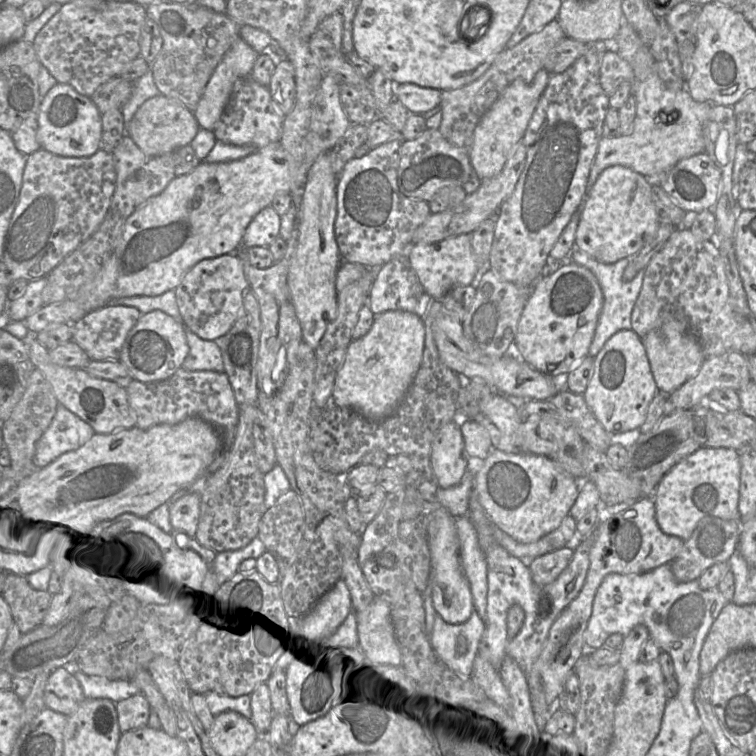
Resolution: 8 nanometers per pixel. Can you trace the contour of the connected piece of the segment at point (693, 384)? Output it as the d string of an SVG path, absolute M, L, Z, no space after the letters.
M729 351L705 358L698 373L667 396L664 415L698 405L713 390L731 388L739 391L744 388L751 380L746 356Z

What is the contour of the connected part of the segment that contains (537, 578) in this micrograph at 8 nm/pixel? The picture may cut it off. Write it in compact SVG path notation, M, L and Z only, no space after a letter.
M565 547L530 561L528 568L533 582L539 586L552 583L569 565L573 555L573 550Z

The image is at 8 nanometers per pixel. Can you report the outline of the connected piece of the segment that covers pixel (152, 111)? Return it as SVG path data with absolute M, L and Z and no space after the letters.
M157 95L145 101L127 126L126 135L148 156L161 156L189 145L200 126L190 110L175 99Z

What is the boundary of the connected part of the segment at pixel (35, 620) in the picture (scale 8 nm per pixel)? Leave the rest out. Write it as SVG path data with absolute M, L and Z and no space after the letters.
M13 573L6 574L2 596L10 606L13 620L21 634L42 624L52 600L48 590L36 590L25 576Z

